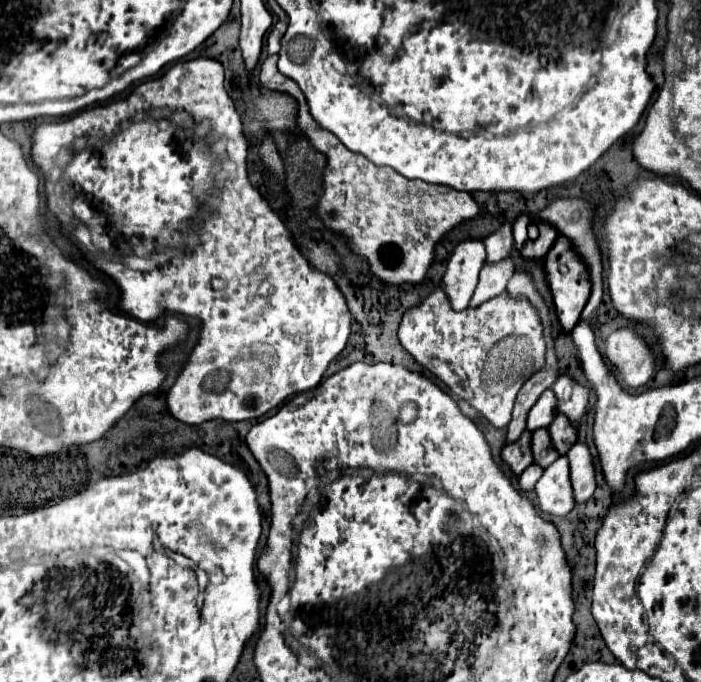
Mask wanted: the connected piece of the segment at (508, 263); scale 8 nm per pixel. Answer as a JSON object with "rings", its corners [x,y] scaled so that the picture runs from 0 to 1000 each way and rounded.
{"rings":[[[719,378],[713,384],[693,387],[685,399],[685,413],[679,419],[670,449],[682,449],[682,446],[693,443],[696,437],[705,437],[708,431],[719,428],[730,402],[733,402],[733,381],[730,378]]]}

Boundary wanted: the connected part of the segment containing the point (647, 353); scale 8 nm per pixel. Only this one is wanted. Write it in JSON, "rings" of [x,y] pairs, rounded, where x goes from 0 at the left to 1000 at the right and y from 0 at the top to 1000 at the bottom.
{"rings":[[[884,481],[864,496],[864,525],[882,540],[882,554],[902,569],[919,566],[936,545],[924,501],[902,481]]]}

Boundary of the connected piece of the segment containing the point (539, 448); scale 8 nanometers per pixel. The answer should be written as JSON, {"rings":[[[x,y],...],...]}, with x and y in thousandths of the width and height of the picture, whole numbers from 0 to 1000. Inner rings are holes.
{"rings":[[[770,628],[759,636],[759,663],[762,663],[762,677],[767,677],[773,686],[785,683],[790,674],[799,672],[799,666],[787,651],[782,628]]]}

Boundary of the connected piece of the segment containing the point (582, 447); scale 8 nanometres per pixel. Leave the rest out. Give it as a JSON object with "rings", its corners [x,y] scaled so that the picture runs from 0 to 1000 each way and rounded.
{"rings":[[[822,648],[810,660],[807,669],[813,674],[813,701],[816,701],[822,736],[833,736],[850,718],[850,689],[847,689],[847,674],[845,674],[842,657],[830,648]]]}

